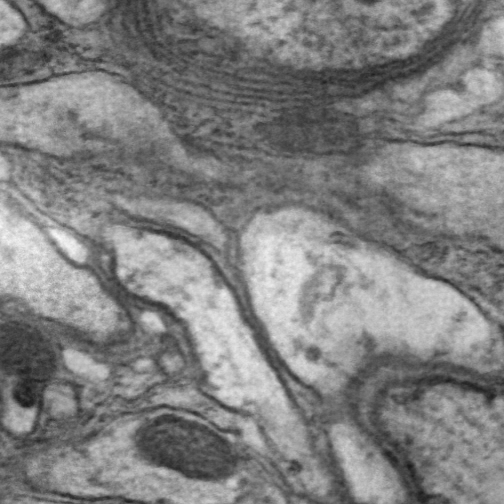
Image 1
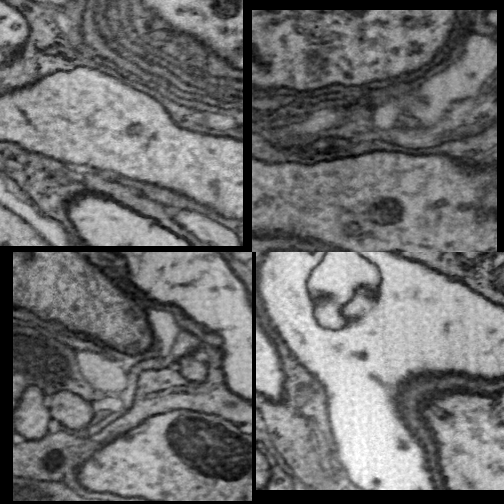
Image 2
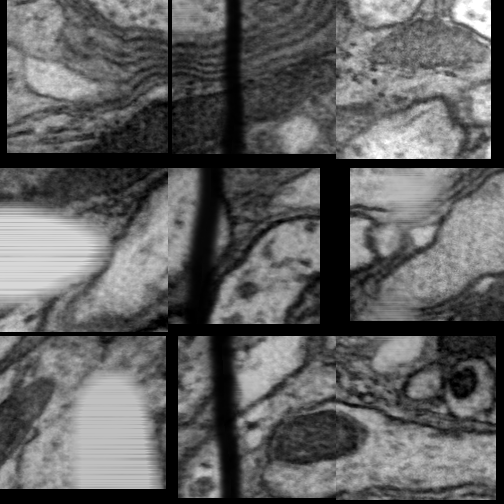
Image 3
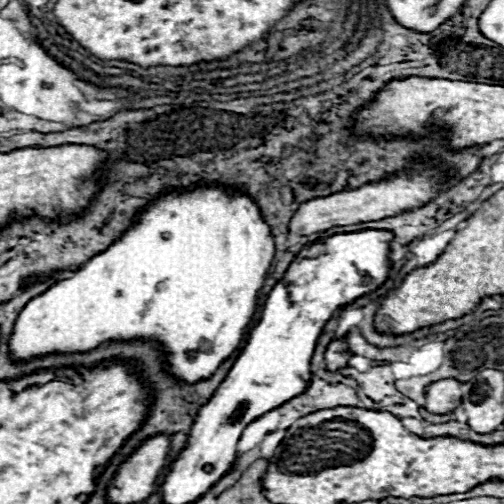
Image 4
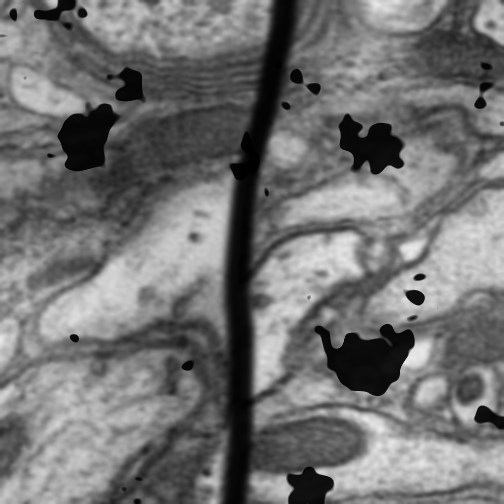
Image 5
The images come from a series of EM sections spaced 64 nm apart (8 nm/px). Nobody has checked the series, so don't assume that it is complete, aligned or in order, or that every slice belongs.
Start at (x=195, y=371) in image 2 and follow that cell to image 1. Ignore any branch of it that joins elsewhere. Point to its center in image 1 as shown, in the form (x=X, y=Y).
(x=170, y=361)

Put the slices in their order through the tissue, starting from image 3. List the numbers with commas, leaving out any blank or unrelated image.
3, 5, 4, 1, 2

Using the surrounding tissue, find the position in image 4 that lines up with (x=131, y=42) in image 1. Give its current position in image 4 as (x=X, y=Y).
(x=372, y=42)

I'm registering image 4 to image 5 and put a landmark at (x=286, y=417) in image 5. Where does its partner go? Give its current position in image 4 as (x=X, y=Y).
(x=311, y=419)

